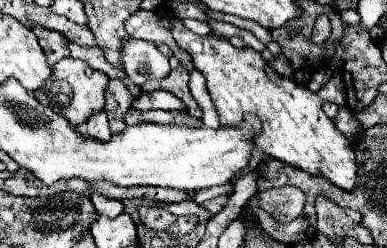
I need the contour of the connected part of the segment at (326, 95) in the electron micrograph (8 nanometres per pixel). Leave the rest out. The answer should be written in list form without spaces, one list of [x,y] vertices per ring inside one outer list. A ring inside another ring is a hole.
[[[181,19],[172,21],[171,33],[180,48],[190,52],[194,66],[204,74],[208,82],[210,98],[220,114],[222,126],[236,126],[242,122],[246,112],[252,112],[262,122],[262,132],[252,138],[256,150],[266,156],[292,164],[312,176],[328,178],[334,186],[352,192],[358,180],[356,154],[350,142],[336,130],[334,122],[324,114],[322,102],[329,101],[338,106],[347,104],[345,85],[338,70],[334,70],[332,80],[320,90],[310,92],[306,86],[294,84],[288,78],[278,76],[266,60],[252,48],[238,50],[228,40],[218,40],[212,34],[196,36],[188,32]],[[186,30],[186,32],[172,31]]]

